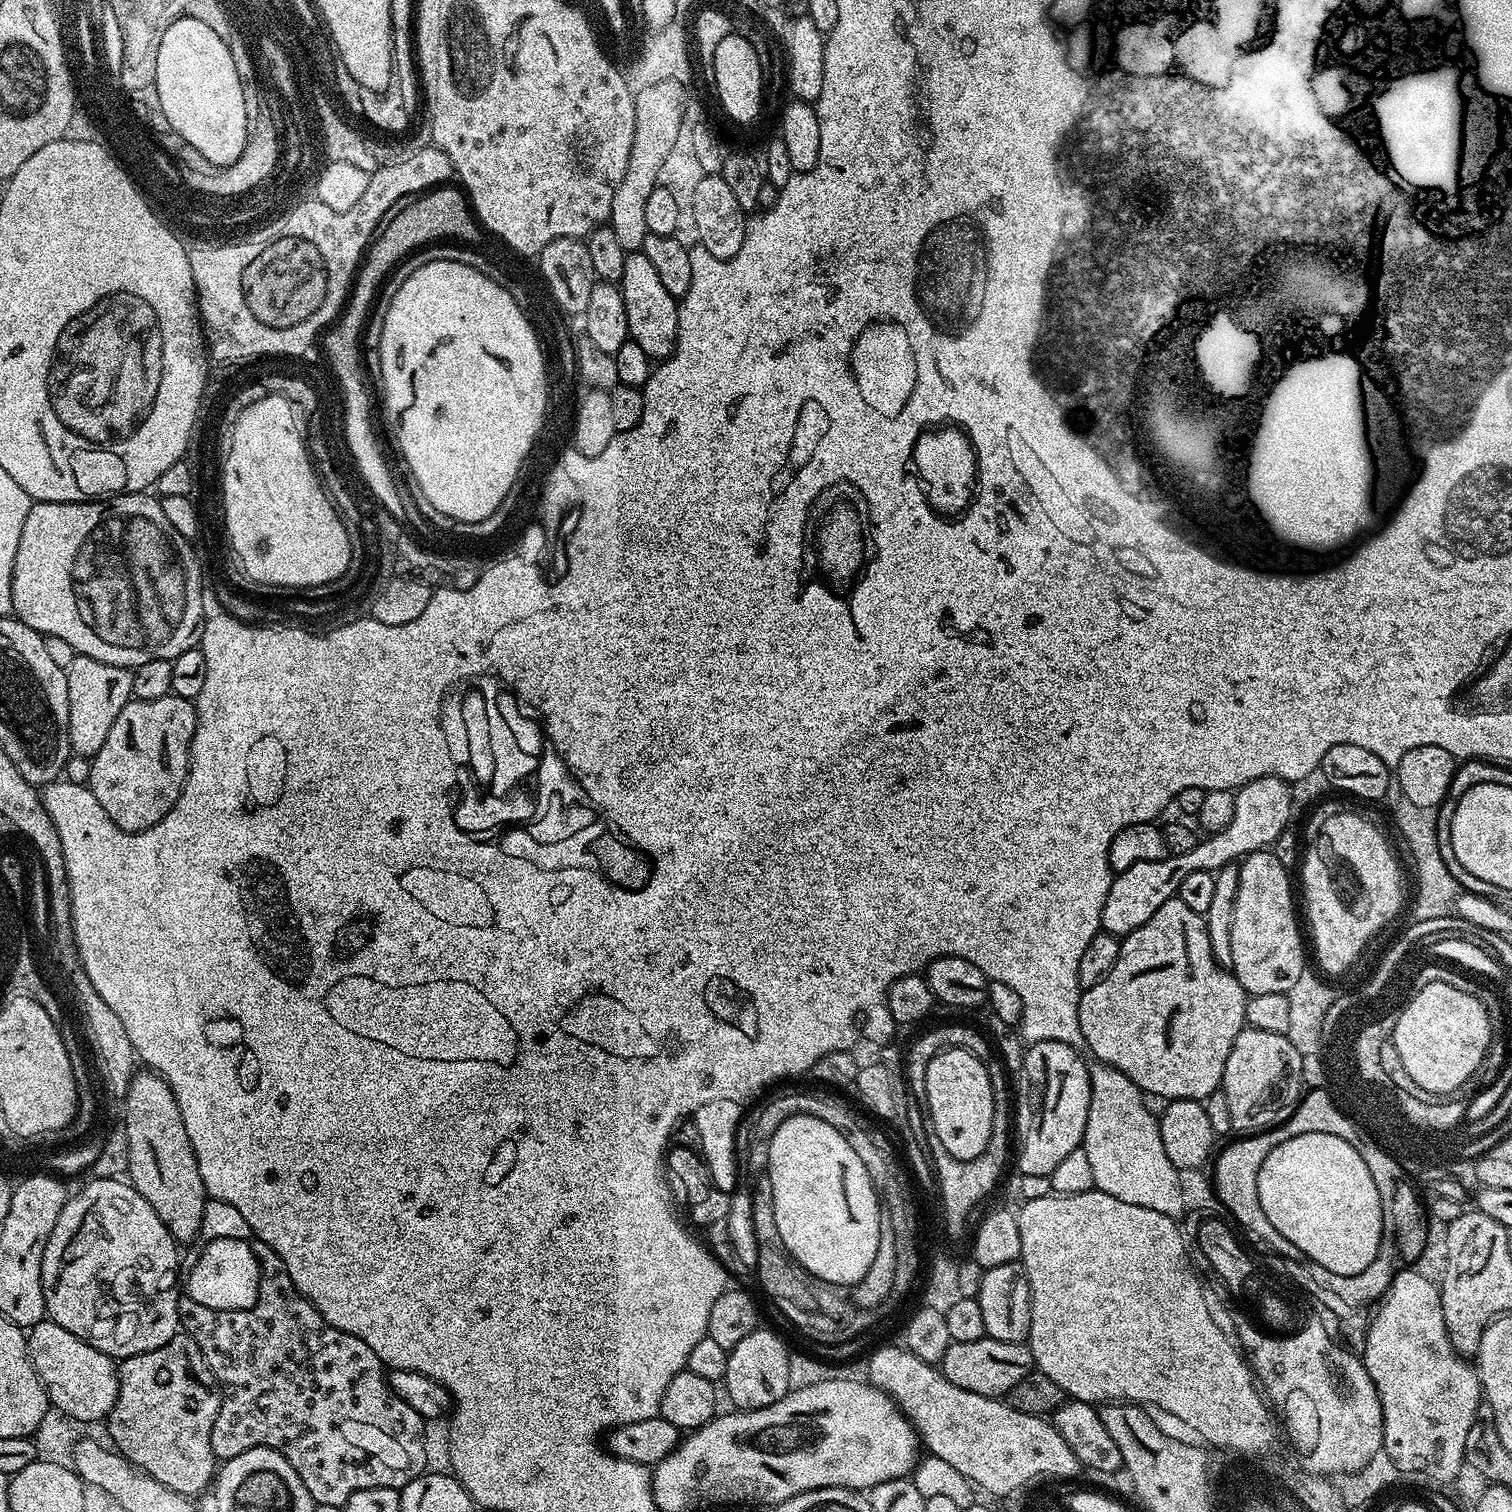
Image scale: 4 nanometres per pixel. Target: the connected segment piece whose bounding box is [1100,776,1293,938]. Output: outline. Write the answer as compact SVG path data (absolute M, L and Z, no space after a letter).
M1263 776L1254 782L1243 784L1236 792L1234 822L1230 822L1230 826L1226 826L1226 830L1218 830L1197 839L1194 850L1190 850L1190 854L1169 854L1158 858L1158 862L1138 862L1135 866L1130 866L1130 870L1115 873L1110 890L1106 894L1106 906L1102 906L1101 929L1111 936L1121 938L1129 936L1134 930L1138 930L1138 926L1142 926L1146 922L1150 922L1150 918L1154 918L1154 910L1158 910L1158 906L1162 906L1179 893L1182 881L1189 874L1198 874L1199 872L1214 874L1222 866L1237 863L1245 856L1249 856L1251 852L1263 852L1271 849L1282 834L1282 830L1293 823L1292 792L1288 788L1291 788L1289 781L1277 776Z

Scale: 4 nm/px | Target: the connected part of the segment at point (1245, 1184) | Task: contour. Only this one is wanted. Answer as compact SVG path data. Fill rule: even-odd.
M1308 1091L1301 1095L1300 1103L1296 1105L1297 1110L1292 1111L1292 1117L1282 1121L1280 1124L1273 1124L1265 1132L1255 1134L1244 1134L1233 1144L1228 1144L1224 1149L1217 1151L1214 1156L1214 1163L1210 1168L1212 1188L1215 1192L1215 1199L1219 1207L1224 1207L1238 1223L1245 1233L1250 1230L1268 1230L1266 1226L1266 1210L1262 1210L1262 1198L1258 1198L1258 1170L1262 1170L1262 1162L1266 1162L1266 1154L1274 1150L1274 1146L1282 1146L1284 1136L1288 1132L1300 1132L1310 1134L1308 1128L1316 1128L1316 1096L1311 1096Z

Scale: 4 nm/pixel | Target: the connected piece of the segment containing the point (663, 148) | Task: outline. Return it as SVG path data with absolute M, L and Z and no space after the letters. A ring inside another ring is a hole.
M661 79L656 85L646 86L645 89L635 93L634 146L630 146L626 174L622 174L622 182L614 194L614 206L610 206L607 223L607 227L614 230L614 235L627 253L641 251L644 240L648 236L646 198L650 198L650 190L654 190L659 185L659 170L662 162L677 141L686 103L684 91L686 91L685 85L678 81Z

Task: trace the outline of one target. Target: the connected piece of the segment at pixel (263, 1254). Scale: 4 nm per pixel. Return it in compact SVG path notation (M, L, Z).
M205 1199L198 1240L199 1243L204 1244L224 1244L227 1240L237 1240L240 1244L248 1244L248 1260L252 1263L252 1269L248 1269L244 1264L236 1264L233 1268L228 1268L224 1260L198 1261L188 1272L188 1296L196 1304L186 1304L186 1302L180 1304L183 1331L194 1338L198 1350L202 1350L202 1358L206 1366L210 1366L210 1370L222 1385L220 1413L214 1422L214 1430L210 1430L210 1446L214 1450L217 1461L223 1462L238 1454L246 1454L246 1450L273 1448L284 1455L286 1462L290 1462L290 1466L294 1466L298 1478L302 1478L306 1490L310 1490L316 1504L338 1506L341 1509L350 1498L350 1494L358 1490L370 1490L374 1486L386 1486L399 1490L405 1488L414 1478L425 1475L429 1467L427 1466L428 1448L424 1445L426 1421L418 1414L418 1410L406 1406L406 1402L402 1402L402 1398L394 1394L394 1390L388 1385L386 1366L380 1361L378 1354L374 1354L374 1350L370 1350L370 1346L366 1346L362 1338L354 1338L354 1334L346 1334L325 1322L320 1311L296 1289L278 1254L274 1254L274 1250L270 1250L266 1242L253 1236L250 1226L246 1226L246 1218L242 1218L242 1214L238 1214L238 1210L230 1206L230 1202Z

